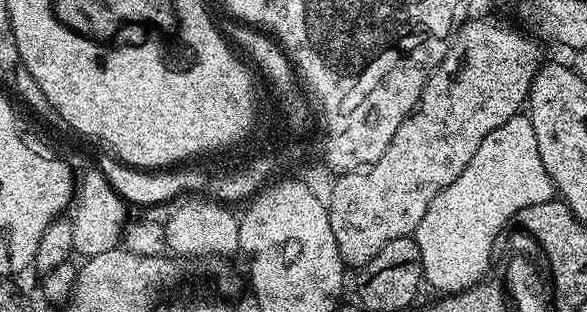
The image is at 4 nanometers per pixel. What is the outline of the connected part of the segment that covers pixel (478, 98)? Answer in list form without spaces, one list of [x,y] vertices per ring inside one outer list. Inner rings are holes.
[[[469,20],[464,24],[465,21],[456,29],[456,39],[449,44],[443,62],[439,62],[423,86],[421,101],[399,130],[395,130],[395,138],[391,138],[391,146],[383,150],[383,158],[366,168],[340,173],[329,192],[329,200],[327,196],[331,234],[335,234],[341,261],[350,269],[359,270],[371,262],[387,242],[413,236],[419,222],[423,222],[423,214],[427,214],[427,206],[467,170],[467,162],[475,158],[475,150],[479,150],[483,138],[487,138],[491,130],[499,130],[503,122],[526,107],[531,82],[543,63],[542,45],[520,27],[512,28],[497,20]]]

